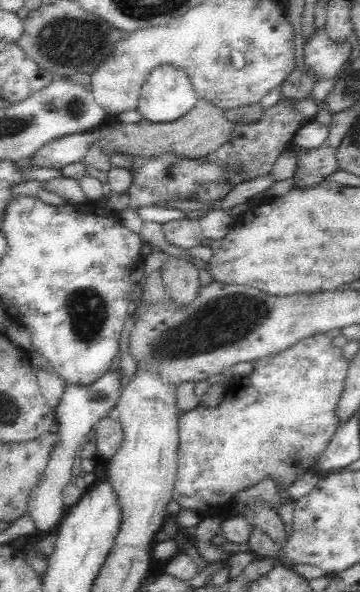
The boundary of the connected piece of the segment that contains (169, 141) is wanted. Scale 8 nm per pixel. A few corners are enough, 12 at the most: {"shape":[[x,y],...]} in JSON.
{"shape":[[199,99],[169,123],[119,122],[98,146],[145,160],[207,157],[231,141],[225,109]]}

